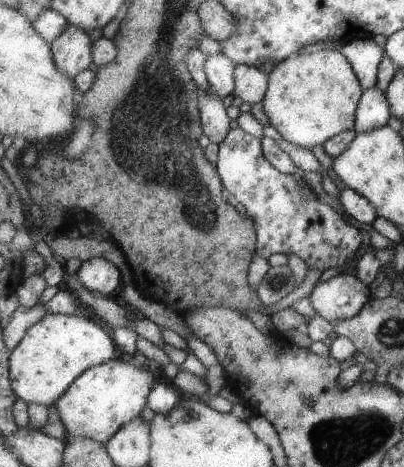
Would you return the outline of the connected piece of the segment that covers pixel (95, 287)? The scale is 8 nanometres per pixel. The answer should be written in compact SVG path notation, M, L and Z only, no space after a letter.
M99 255L82 263L75 273L82 285L95 295L113 295L122 286L123 275L119 267Z

